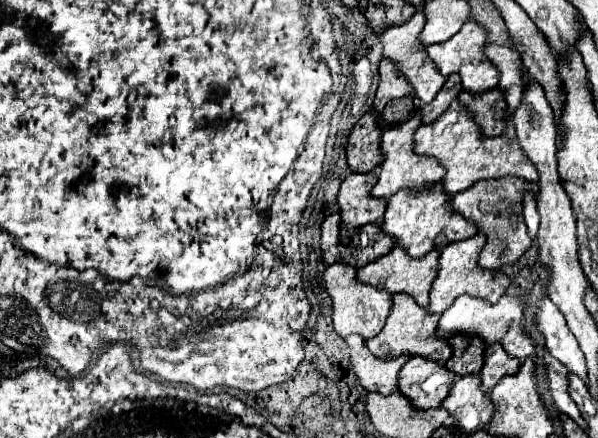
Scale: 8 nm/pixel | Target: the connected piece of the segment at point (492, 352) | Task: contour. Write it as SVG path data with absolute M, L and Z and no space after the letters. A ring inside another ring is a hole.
M485 347L483 353L483 369L481 369L481 391L489 393L497 381L501 377L505 377L507 373L513 375L515 371L519 371L521 361L519 359L509 359L509 355L505 355L505 351L501 351L501 347Z

